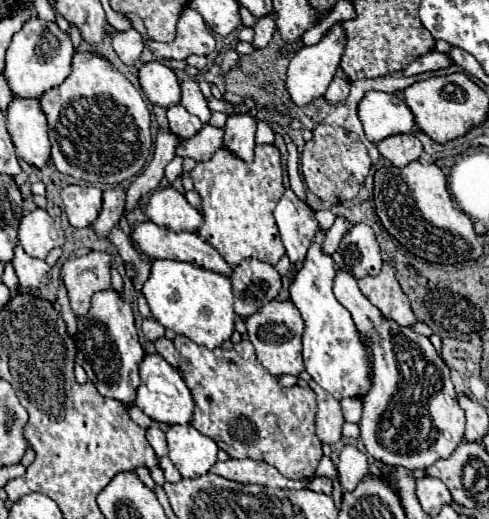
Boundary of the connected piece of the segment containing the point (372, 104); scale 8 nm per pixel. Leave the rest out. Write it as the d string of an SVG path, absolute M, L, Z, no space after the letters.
M369 91L359 103L359 119L369 141L379 143L391 135L413 133L415 117L403 99L391 93Z

